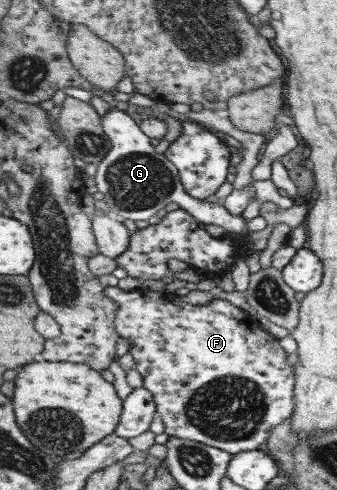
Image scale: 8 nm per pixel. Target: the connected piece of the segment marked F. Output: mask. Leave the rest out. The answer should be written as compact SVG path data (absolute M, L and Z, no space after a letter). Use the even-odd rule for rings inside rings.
M106 286L105 292L118 304L116 331L132 342L130 354L136 360L135 369L143 377L143 386L152 391L156 399L164 433L168 436L200 441L235 455L263 448L272 431L294 416L295 365L288 362L289 354L280 346L280 339L263 330L254 313L247 314L222 299L194 305L165 291L124 291L117 286Z

